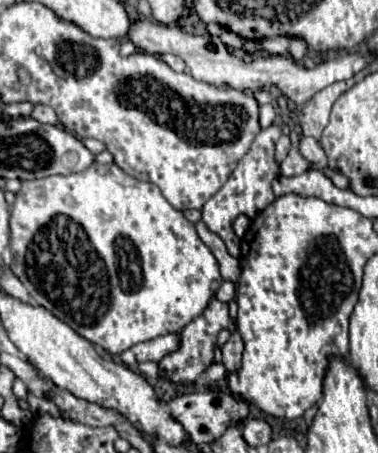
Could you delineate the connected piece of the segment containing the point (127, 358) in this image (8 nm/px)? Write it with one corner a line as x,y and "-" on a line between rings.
170,333
166,337
156,337
152,341
138,343
126,351
120,353
120,361
128,367
140,363
140,361
160,361
166,353
172,353
178,349
178,335

